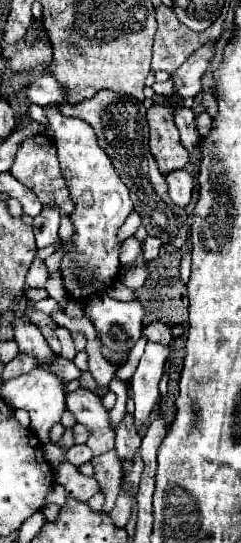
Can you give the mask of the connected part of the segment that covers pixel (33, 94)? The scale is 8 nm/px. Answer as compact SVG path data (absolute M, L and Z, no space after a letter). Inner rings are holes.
M37 75L25 89L27 99L35 105L59 105L65 97L63 87L51 75Z

